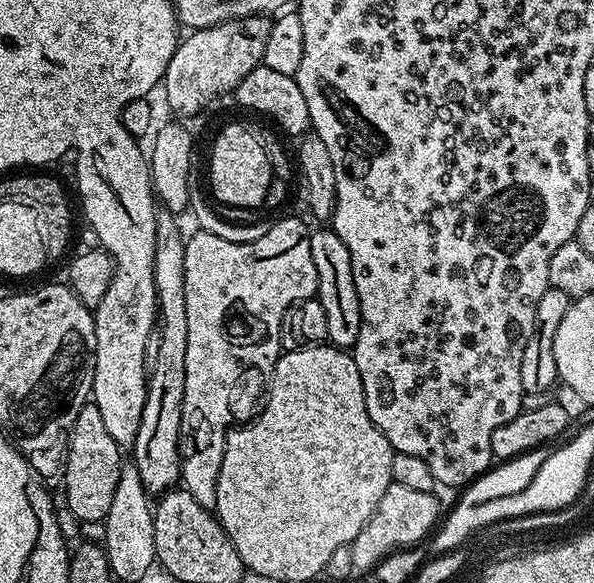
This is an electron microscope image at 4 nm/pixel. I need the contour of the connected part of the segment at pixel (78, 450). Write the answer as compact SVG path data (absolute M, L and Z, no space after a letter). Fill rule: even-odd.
M93 402L81 406L77 422L73 422L71 431L65 437L65 463L61 468L61 477L63 476L63 488L67 491L65 507L84 525L98 525L109 514L109 506L117 489L118 474L124 463L119 455L120 446L113 442L105 421L101 418L101 410L97 410Z

